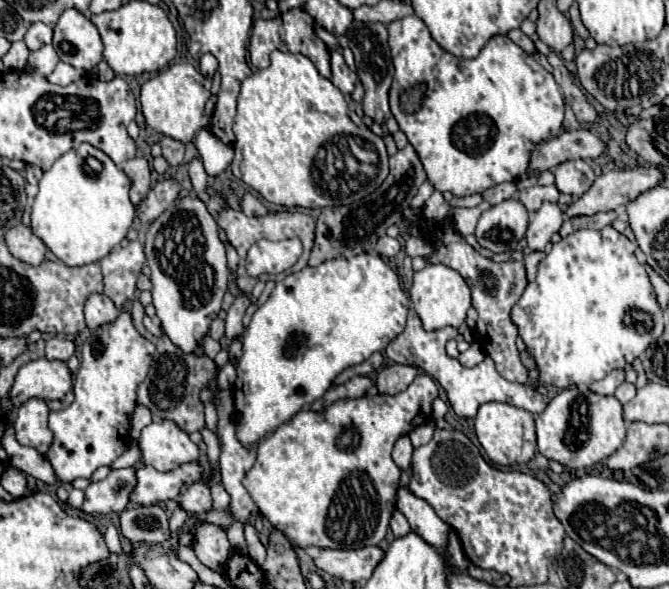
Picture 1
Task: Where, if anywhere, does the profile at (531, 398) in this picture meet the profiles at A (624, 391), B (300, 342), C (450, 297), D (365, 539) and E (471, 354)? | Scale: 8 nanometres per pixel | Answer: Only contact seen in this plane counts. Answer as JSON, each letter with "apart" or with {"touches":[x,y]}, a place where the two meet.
{"A":"apart","B":{"touches":[400,333]},"C":{"touches":[431,330]},"D":{"touches":[430,376]},"E":{"touches":[470,367]}}

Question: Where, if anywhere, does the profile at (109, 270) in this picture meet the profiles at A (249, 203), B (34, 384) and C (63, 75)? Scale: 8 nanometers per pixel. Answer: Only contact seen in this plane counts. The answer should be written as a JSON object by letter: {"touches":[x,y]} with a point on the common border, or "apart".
{"A":"apart","B":"apart","C":"apart"}

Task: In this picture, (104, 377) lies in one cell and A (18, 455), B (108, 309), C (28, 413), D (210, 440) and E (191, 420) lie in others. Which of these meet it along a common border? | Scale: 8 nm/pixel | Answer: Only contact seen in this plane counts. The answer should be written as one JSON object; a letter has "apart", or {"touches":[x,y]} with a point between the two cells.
{"A":{"touches":[52,468]},"B":{"touches":[106,322]},"C":{"touches":[51,431]},"D":"apart","E":{"touches":[152,357]}}

